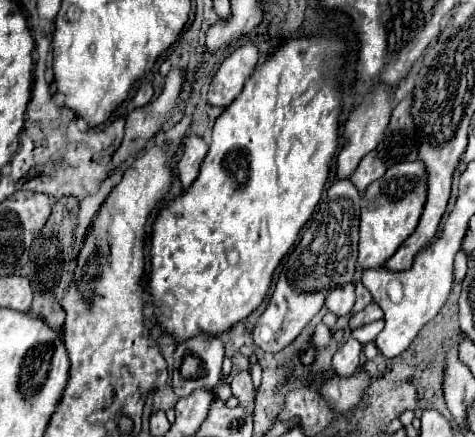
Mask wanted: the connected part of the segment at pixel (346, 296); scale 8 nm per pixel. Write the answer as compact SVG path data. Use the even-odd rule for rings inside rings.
M344 284L344 286L340 286L340 288L336 288L328 294L326 308L330 312L334 312L336 316L346 316L346 314L350 314L350 310L354 306L354 300L356 300L354 284Z

